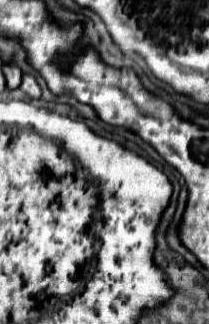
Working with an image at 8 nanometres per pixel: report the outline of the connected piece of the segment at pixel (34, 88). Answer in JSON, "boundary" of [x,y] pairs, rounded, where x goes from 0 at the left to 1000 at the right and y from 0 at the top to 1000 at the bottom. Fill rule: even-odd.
{"boundary":[[[110,228],[110,247],[100,247],[100,265],[91,265],[110,284],[129,284],[148,302],[187,302],[196,296],[196,272],[167,247],[167,235],[148,228]]]}

